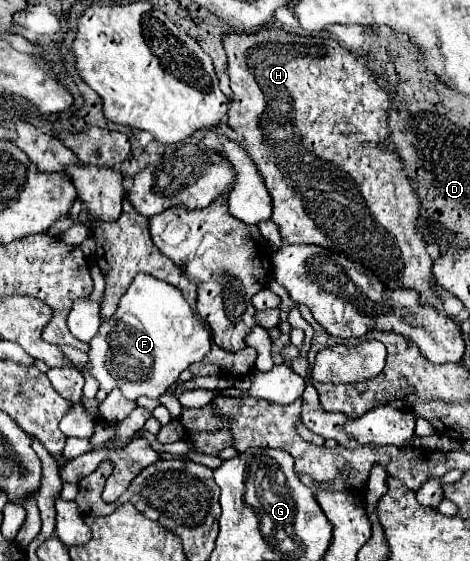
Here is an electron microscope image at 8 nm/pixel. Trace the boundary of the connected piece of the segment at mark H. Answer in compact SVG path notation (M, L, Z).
M261 28L259 32L253 34L225 34L223 36L227 60L229 60L229 78L231 78L231 90L233 98L229 102L229 112L227 112L227 122L229 126L243 138L245 152L249 158L255 162L257 170L261 172L267 190L273 198L273 216L271 220L279 226L283 242L287 244L317 244L323 248L329 248L337 254L343 254L345 258L351 258L367 270L371 270L389 290L399 290L399 288L409 288L419 292L419 302L427 306L443 306L443 300L435 294L437 282L433 280L431 274L431 256L427 254L427 242L423 242L417 226L419 226L419 214L421 214L421 202L419 194L415 194L415 186L411 186L411 180L407 178L403 158L397 154L393 144L387 144L389 140L389 110L393 106L393 94L383 88L377 82L375 72L369 68L369 58L367 56L355 56L347 48L343 48L337 40L333 38L321 38L321 36L305 36L305 34L289 34L279 28Z

